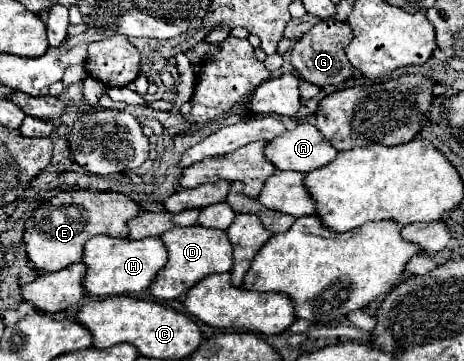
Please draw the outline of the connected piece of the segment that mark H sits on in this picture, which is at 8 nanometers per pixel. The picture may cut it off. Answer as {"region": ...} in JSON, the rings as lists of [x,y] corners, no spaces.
{"region":[[[96,236],[84,246],[84,264],[88,268],[84,276],[84,288],[92,296],[120,296],[142,292],[148,290],[156,278],[156,272],[164,268],[164,262],[168,262],[168,250],[156,236],[144,240]]]}

